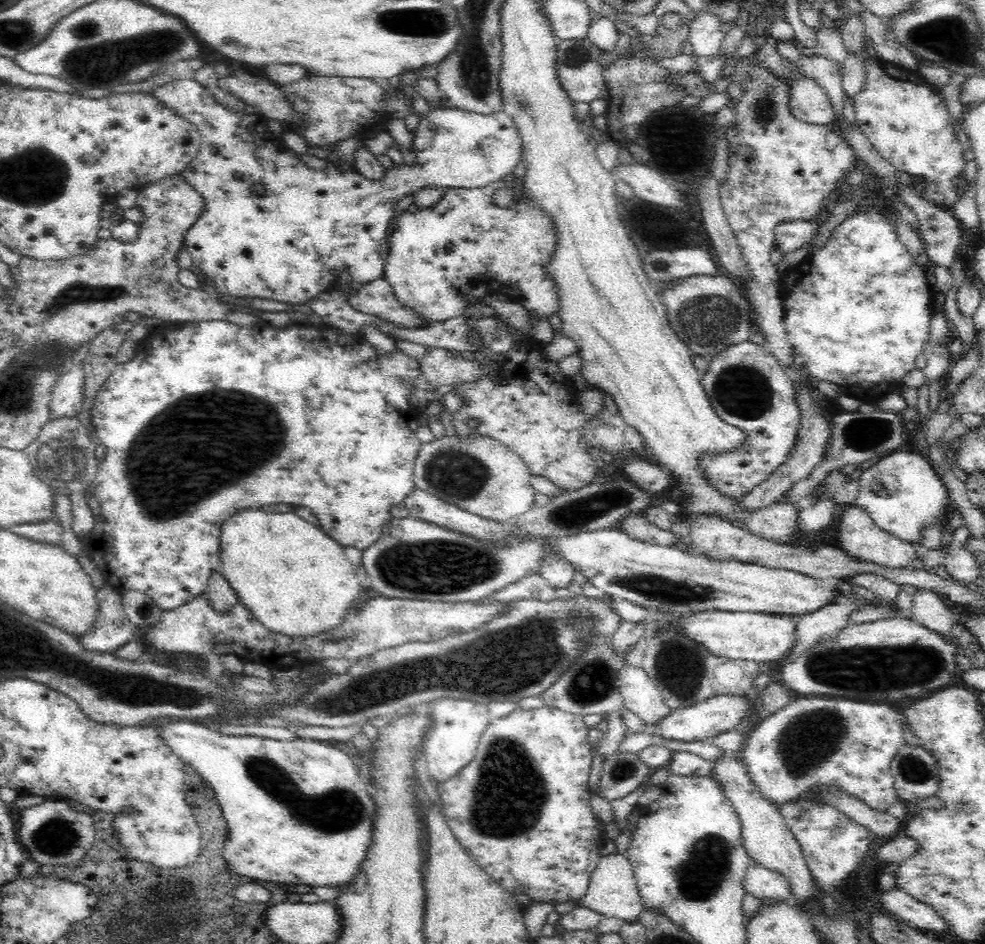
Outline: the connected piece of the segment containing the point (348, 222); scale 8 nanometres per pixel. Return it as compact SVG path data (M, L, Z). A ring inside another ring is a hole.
M174 79L164 85L158 86L153 90L153 95L168 108L175 110L182 118L188 120L197 126L202 144L199 154L192 160L191 164L179 176L186 181L186 184L192 186L192 189L201 194L204 200L204 210L200 214L197 222L192 223L185 236L184 246L190 255L194 264L194 269L205 274L212 281L213 292L223 296L236 296L238 298L268 298L268 300L276 300L276 302L288 302L288 304L304 304L310 298L318 297L320 292L324 292L328 288L328 284L332 284L343 270L347 270L352 276L354 283L362 283L366 285L368 282L383 277L385 262L380 255L380 247L382 239L386 236L386 228L390 224L390 220L394 215L394 207L403 200L405 196L416 193L425 187L445 187L445 188L482 188L490 187L496 184L500 179L508 179L512 176L513 171L523 158L523 143L519 135L518 129L514 124L514 119L507 113L502 111L494 112L494 114L476 114L467 110L460 110L451 105L440 106L434 108L425 108L424 113L418 123L418 127L414 133L414 154L416 154L416 164L408 166L405 164L396 166L386 171L384 180L372 182L361 176L356 171L344 174L334 166L332 162L328 162L328 166L324 170L312 170L308 168L302 160L298 160L292 151L289 151L283 144L281 135L276 135L268 129L267 119L258 112L246 114L242 112L232 112L228 107L220 105L215 96L208 88L202 86L196 79ZM260 184L266 189L264 195L256 195L252 190L252 186Z

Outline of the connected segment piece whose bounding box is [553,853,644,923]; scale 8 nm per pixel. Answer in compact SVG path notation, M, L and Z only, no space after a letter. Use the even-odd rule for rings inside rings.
M612 853L600 856L594 872L590 875L589 885L584 898L578 902L556 902L554 910L563 915L576 907L586 907L606 917L620 918L626 923L639 920L643 912L642 897L637 887L635 872L632 863L624 854Z

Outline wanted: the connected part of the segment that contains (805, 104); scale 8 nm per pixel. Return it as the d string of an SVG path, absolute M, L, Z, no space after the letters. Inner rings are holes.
M800 77L789 82L788 106L792 116L808 124L830 125L835 121L833 104L816 79Z

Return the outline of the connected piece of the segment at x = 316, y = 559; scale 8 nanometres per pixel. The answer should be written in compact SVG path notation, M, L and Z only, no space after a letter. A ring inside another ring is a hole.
M246 508L238 510L221 523L220 558L221 572L235 590L239 601L252 611L256 621L272 633L292 638L314 637L336 629L345 622L346 614L360 598L361 587L355 568L345 557L340 546L318 524L310 523L294 513L294 510L278 508Z

